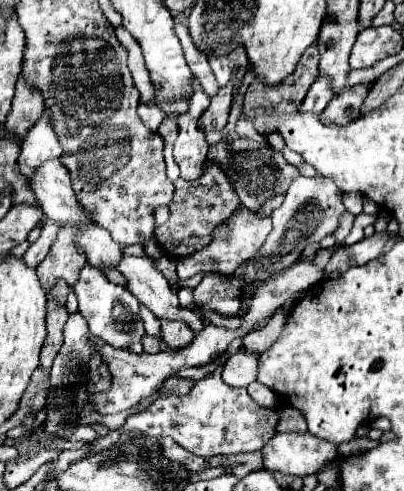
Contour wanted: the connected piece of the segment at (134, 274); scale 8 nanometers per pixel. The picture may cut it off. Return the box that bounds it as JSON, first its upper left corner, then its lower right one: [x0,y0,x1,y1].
[118,256,204,334]

